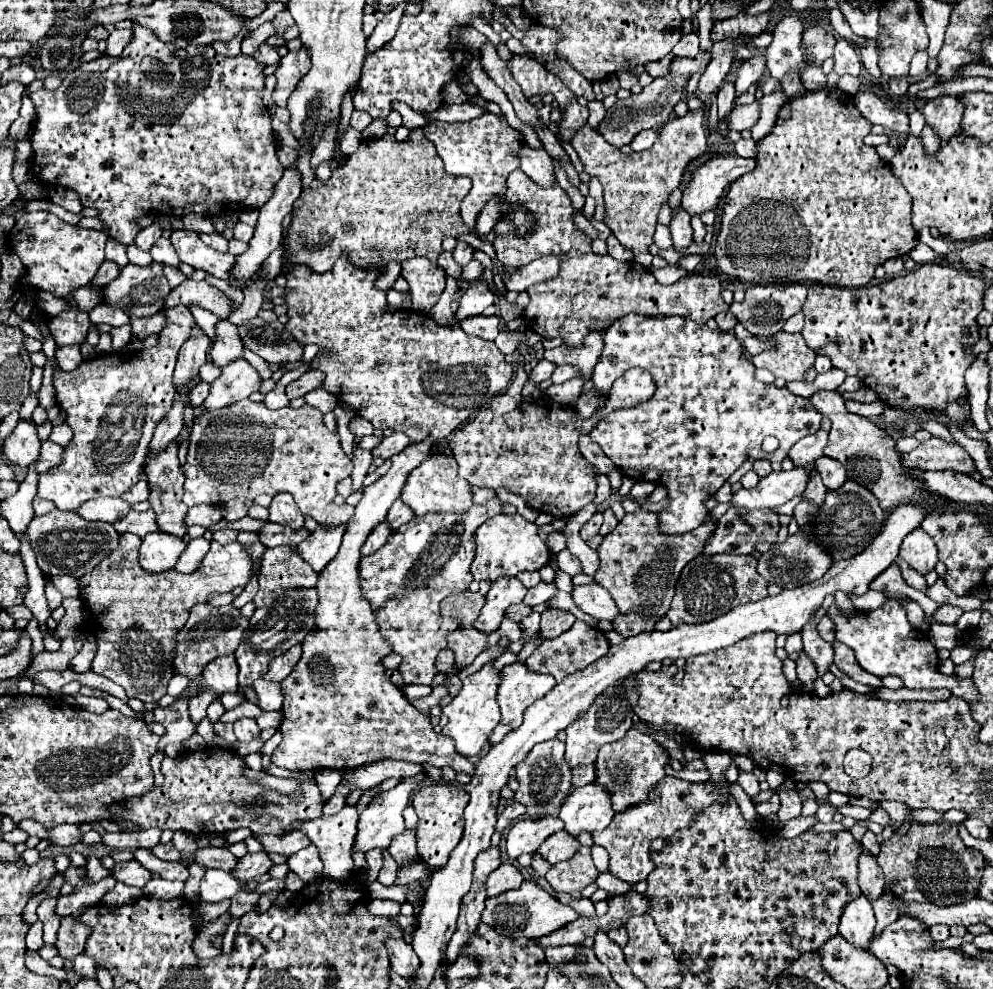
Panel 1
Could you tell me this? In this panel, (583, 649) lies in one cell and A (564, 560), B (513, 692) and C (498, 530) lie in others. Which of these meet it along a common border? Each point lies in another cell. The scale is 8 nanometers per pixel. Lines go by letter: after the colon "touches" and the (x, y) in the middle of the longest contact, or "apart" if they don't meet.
A: apart
B: touches (541, 673)
C: apart

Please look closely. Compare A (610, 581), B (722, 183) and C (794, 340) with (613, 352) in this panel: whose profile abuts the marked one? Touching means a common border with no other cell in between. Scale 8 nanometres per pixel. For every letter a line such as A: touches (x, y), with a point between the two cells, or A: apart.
A: touches (678, 533)
B: apart
C: touches (752, 362)

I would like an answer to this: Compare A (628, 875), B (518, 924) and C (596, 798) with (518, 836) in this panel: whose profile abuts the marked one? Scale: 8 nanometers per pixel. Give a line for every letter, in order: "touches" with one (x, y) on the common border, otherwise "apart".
A: apart
B: apart
C: touches (560, 819)

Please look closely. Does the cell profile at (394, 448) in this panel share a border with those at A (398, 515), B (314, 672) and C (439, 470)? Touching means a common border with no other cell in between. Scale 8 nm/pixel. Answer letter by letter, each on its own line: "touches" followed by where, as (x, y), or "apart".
A: apart
B: touches (401, 451)
C: apart

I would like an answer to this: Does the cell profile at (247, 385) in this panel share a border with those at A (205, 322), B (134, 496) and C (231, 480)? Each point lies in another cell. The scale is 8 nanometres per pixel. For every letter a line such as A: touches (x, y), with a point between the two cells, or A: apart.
A: apart
B: apart
C: touches (225, 405)

